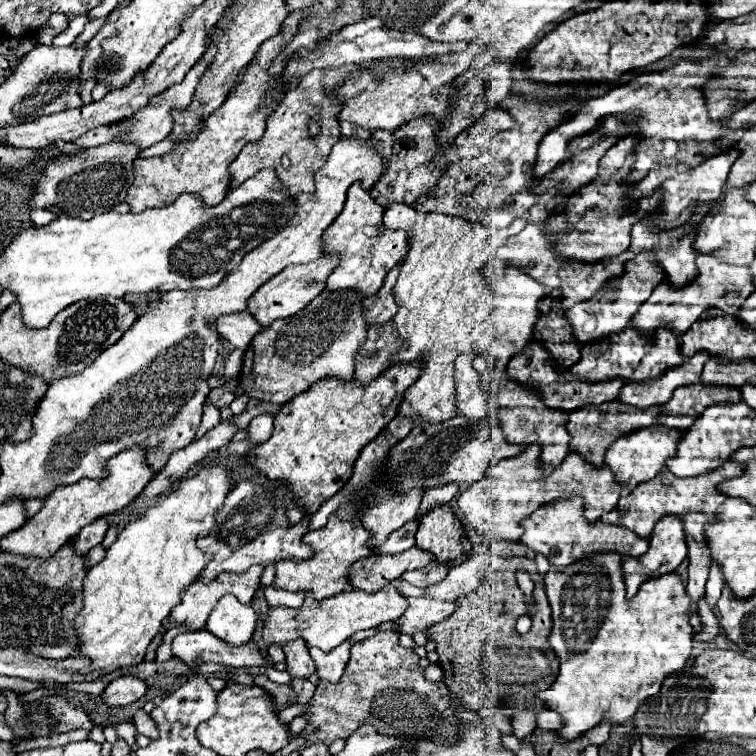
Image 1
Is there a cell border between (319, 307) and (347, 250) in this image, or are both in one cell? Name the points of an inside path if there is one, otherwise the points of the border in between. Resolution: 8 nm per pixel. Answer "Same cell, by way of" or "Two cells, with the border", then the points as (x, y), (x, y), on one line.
Two cells, with the border (325, 291), (335, 292), (338, 290), (355, 290), (364, 298)

